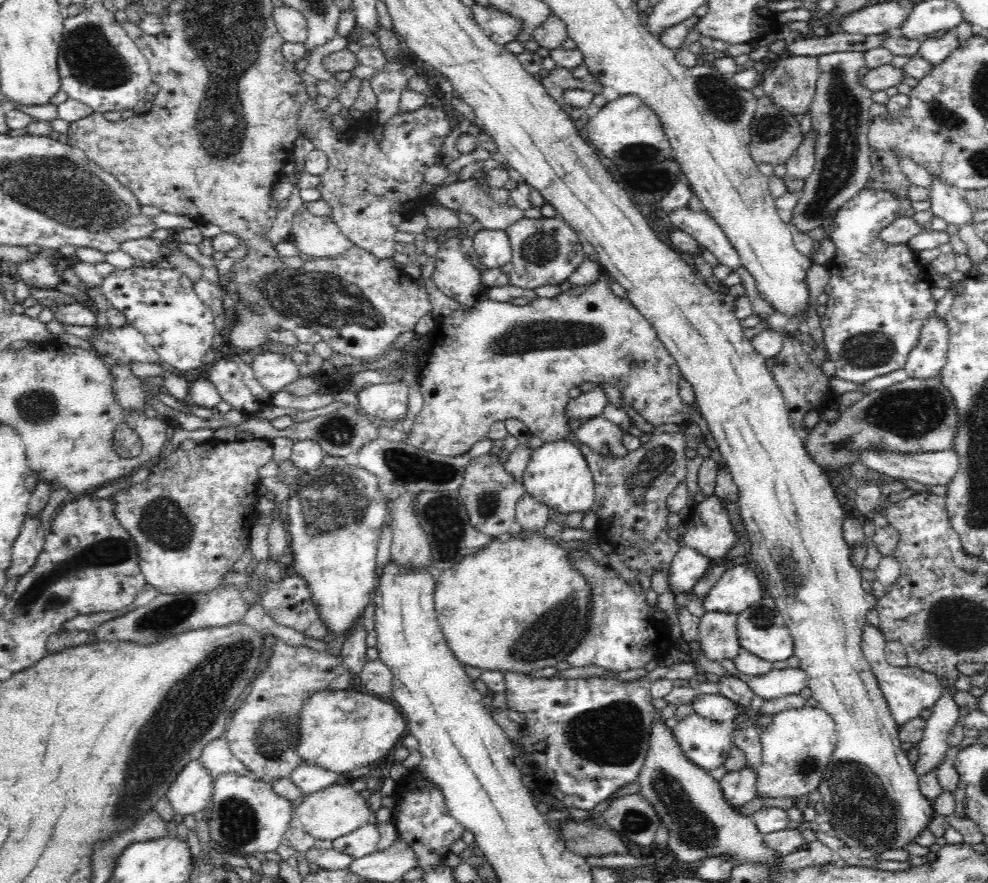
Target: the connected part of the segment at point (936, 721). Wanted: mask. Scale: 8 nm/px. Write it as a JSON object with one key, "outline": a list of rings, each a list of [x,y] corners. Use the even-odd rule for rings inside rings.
{"outline":[[[941,695],[932,708],[932,715],[927,719],[923,737],[918,746],[918,760],[914,771],[920,776],[940,766],[942,758],[948,750],[948,735],[958,722],[961,708],[952,696]]]}

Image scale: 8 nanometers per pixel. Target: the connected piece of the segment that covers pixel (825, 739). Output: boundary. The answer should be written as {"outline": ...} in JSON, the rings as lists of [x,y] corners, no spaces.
{"outline":[[[813,707],[792,708],[772,716],[772,722],[764,728],[761,738],[762,760],[757,767],[756,799],[795,798],[820,790],[825,770],[831,761],[837,743],[835,722],[823,709]]]}

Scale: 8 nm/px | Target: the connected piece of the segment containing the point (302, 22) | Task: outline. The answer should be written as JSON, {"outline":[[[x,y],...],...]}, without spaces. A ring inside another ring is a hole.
{"outline":[[[284,4],[275,8],[275,26],[286,43],[304,43],[308,36],[308,21],[302,13]]]}

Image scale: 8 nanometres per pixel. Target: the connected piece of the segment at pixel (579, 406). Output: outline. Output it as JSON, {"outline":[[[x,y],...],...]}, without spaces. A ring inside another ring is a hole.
{"outline":[[[596,383],[592,390],[568,401],[565,415],[568,420],[578,420],[582,424],[586,420],[600,415],[607,402],[607,396],[602,390],[601,383]]]}

